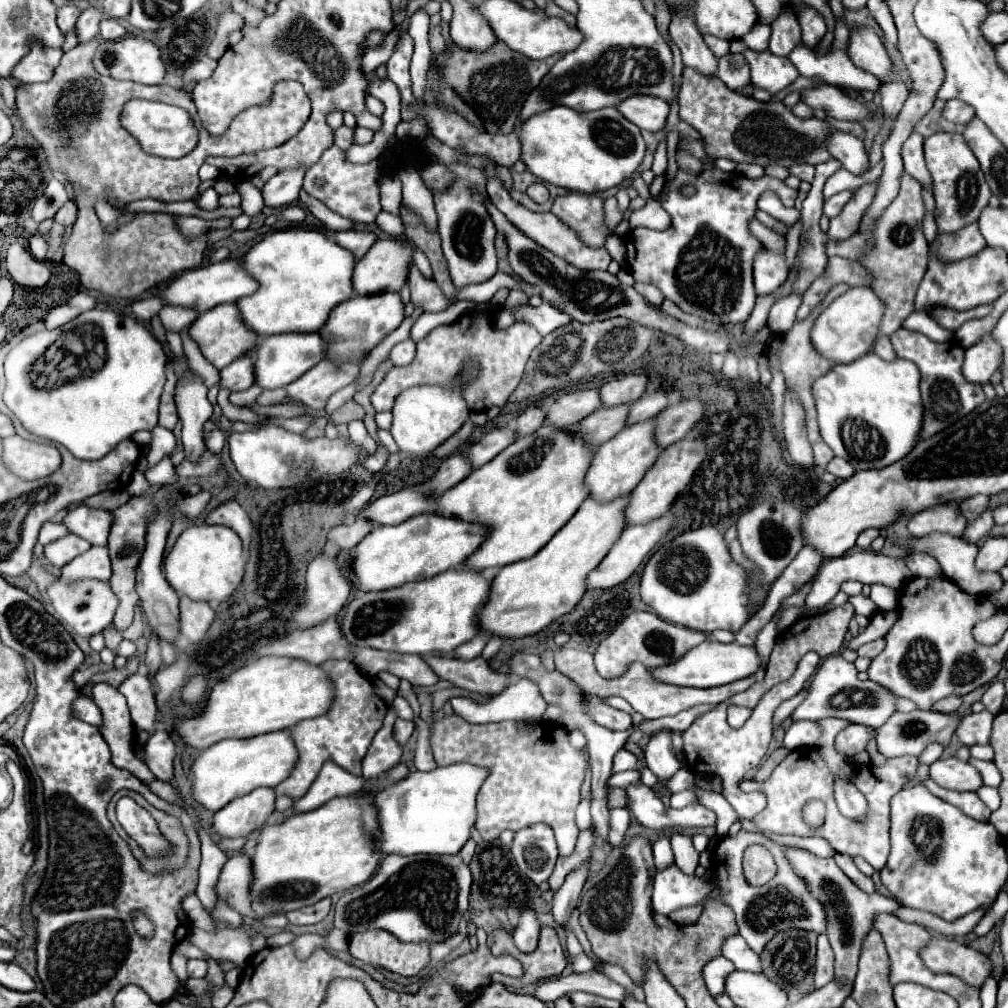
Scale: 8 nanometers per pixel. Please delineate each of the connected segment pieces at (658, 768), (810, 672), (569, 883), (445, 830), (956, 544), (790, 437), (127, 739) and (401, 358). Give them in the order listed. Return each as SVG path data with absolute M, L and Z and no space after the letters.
M662 730L658 736L650 738L646 746L646 764L648 768L658 776L658 784L652 788L658 794L670 794L666 788L666 782L682 768L674 746L670 742L670 730Z
M808 652L802 658L802 662L798 664L798 670L794 672L794 676L790 680L774 686L770 692L766 692L762 696L762 700L758 702L752 716L748 718L748 722L742 728L730 728L730 724L726 722L726 704L720 704L716 710L712 710L712 712L700 716L698 720L694 720L692 726L682 734L684 754L694 754L694 770L696 770L696 774L704 776L704 772L706 772L706 776L718 776L722 780L722 796L730 802L730 806L736 810L740 820L752 820L758 812L764 810L767 804L764 793L742 792L738 788L738 784L766 756L768 744L772 740L772 716L774 716L774 710L784 700L796 696L808 684L808 680L814 676L814 672L820 666L820 660L822 658L816 652Z
M582 864L578 870L574 870L566 882L562 884L562 888L554 894L554 902L552 902L552 916L554 916L554 922L558 926L564 928L566 920L570 918L572 910L576 908L578 904L578 898L580 898L580 892L582 892L582 886L584 886L584 880L588 876L588 868L590 864Z
M452 764L452 766L436 768L432 772L412 770L406 778L402 778L394 786L386 786L374 798L374 804L378 810L378 820L382 824L382 826L378 826L380 840L382 840L382 852L384 854L402 854L402 856L458 854L472 836L472 828L476 824L476 794L480 790L484 778L486 778L484 768L474 768L472 764Z
M934 532L934 534L928 534L924 538L916 538L912 544L906 544L906 548L912 550L912 552L926 552L926 554L934 556L940 562L940 568L946 574L946 578L952 580L954 584L958 584L966 592L992 594L992 592L998 592L1004 586L1004 580L1000 578L998 572L978 572L976 570L974 560L976 560L976 555L978 554L978 546L968 544L968 542L964 542L964 540L956 538L956 536Z
M786 388L784 394L784 436L788 454L796 464L814 466L812 448L806 438L806 420L804 420L804 406L792 388Z
M98 682L94 684L92 688L92 698L96 702L96 706L102 710L102 728L100 728L100 734L102 738L106 740L106 744L110 746L110 752L112 752L112 764L116 768L124 768L128 772L132 772L134 776L138 776L144 784L150 784L152 780L156 780L156 776L150 772L150 768L142 762L138 762L138 758L134 756L134 724L132 724L132 718L130 718L130 712L128 712L128 706L126 706L126 698L110 684L106 682Z
M404 340L396 344L390 352L390 360L394 366L406 366L414 360L414 356L416 356L416 344L412 340Z

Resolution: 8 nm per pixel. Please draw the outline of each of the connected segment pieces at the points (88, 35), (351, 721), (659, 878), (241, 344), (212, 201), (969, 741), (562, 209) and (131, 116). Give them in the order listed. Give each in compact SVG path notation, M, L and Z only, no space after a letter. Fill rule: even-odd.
M88 8L86 12L82 12L82 16L76 22L78 44L96 38L98 36L98 24L100 24L100 12L96 8Z
M328 660L322 664L326 674L336 686L336 696L332 702L332 708L318 718L312 720L302 720L292 728L292 738L296 742L296 748L300 752L300 760L296 768L292 770L290 778L286 778L282 784L278 784L274 790L276 794L288 794L292 800L302 798L312 782L316 780L320 768L324 762L334 762L336 766L344 768L346 772L352 772L354 776L362 776L362 760L368 752L368 746L372 744L372 738L376 732L382 728L382 720L388 712L388 706L382 698L376 696L374 686L368 676L358 672L358 666L348 660ZM346 746L344 750L326 750L326 748L340 748Z
M670 866L656 874L652 892L652 914L670 916L674 910L684 906L702 904L716 886L716 876L706 870L702 878L686 876L676 866Z
M222 304L208 312L202 312L198 316L198 320L190 326L190 336L198 342L202 354L208 358L208 362L214 364L218 370L226 368L234 360L250 354L256 348L256 340L258 340L258 334L254 330L250 330L244 324L244 320L240 320L240 312L234 304Z
M208 188L204 190L198 198L196 198L196 206L202 208L202 210L214 210L218 208L218 194L214 188Z
M980 712L980 714L968 714L964 716L964 720L958 724L956 734L958 740L966 746L974 746L974 744L988 744L992 731L994 716L990 712Z
M570 192L558 196L552 204L552 214L558 216L578 238L590 248L602 248L610 230L604 222L604 198L596 194Z
M130 100L124 106L120 116L122 126L140 140L142 148L148 154L164 156L164 158L182 158L190 154L198 144L198 130L192 118L178 106L162 104L162 102L146 102L146 100Z

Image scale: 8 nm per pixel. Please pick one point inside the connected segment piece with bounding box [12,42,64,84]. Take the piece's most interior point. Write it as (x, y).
(38, 66)

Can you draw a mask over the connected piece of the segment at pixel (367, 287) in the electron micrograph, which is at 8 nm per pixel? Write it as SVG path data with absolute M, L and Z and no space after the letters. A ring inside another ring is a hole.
M378 240L354 268L354 292L360 296L398 292L406 284L412 266L414 244L410 240Z

